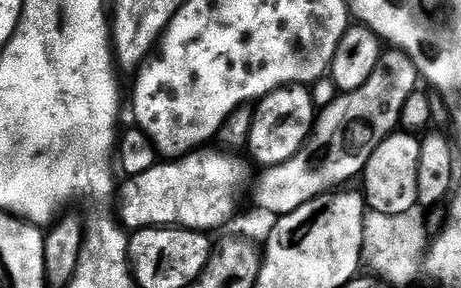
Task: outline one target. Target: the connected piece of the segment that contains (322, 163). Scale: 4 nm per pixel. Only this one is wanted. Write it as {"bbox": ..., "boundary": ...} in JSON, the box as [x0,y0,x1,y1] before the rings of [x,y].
{"bbox":[257,48,419,219],"boundary":[[[395,48],[383,52],[376,71],[364,87],[335,96],[335,101],[323,109],[321,106],[306,145],[295,157],[263,168],[257,174],[268,215],[274,219],[283,217],[320,195],[345,186],[342,185],[345,181],[361,178],[368,159],[372,159],[380,143],[401,126],[404,103],[408,103],[408,95],[415,93],[419,85],[418,68],[407,53]]]}

